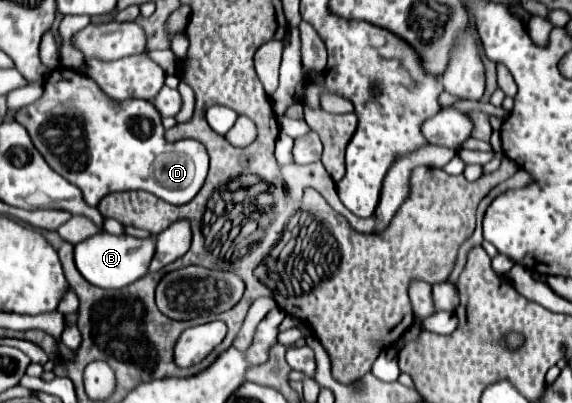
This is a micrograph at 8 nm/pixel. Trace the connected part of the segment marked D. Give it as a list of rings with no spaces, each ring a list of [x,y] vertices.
[[[56,68],[44,82],[44,94],[38,102],[16,112],[16,120],[28,130],[34,146],[46,162],[68,182],[78,186],[88,206],[96,208],[106,192],[146,190],[170,204],[188,204],[202,188],[208,174],[206,148],[196,140],[168,142],[164,138],[162,116],[148,100],[126,100],[126,104],[110,104],[98,84],[70,68]]]

